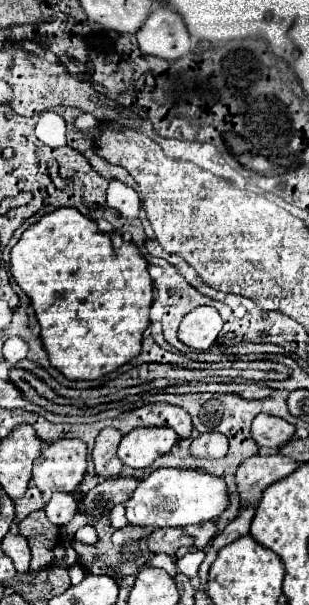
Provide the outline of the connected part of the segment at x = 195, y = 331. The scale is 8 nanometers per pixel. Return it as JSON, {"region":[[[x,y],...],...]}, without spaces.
{"region":[[[197,307],[189,311],[179,325],[179,341],[195,351],[209,351],[219,337],[223,319],[213,307]]]}

